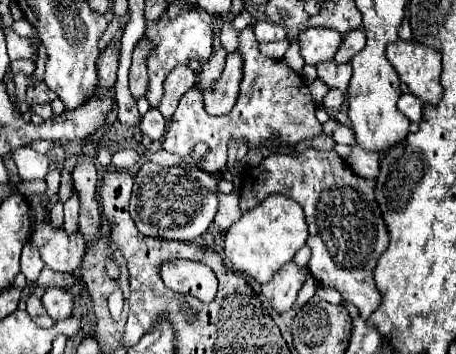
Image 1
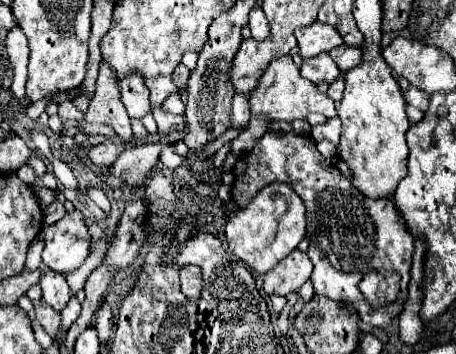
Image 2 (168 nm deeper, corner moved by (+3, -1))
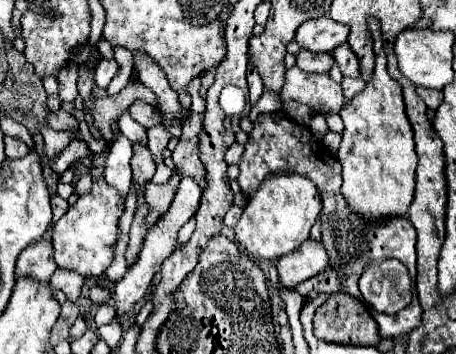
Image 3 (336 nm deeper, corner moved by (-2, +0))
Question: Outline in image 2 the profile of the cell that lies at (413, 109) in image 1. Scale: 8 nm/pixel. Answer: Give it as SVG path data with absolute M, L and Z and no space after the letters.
M410 86L410 90L408 90L408 92L404 92L404 98L406 98L406 102L408 102L410 106L420 108L422 112L426 112L426 110L428 110L428 104L430 104L430 94L426 94L424 90Z

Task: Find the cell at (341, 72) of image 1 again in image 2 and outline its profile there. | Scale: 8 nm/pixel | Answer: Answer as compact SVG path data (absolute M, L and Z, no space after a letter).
M320 54L314 58L304 58L300 64L300 74L310 82L320 84L320 82L334 82L334 78L340 76L340 70L328 54Z

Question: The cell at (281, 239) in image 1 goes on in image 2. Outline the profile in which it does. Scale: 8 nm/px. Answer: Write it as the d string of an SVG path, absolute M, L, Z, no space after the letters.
M268 184L258 196L238 212L230 214L226 222L226 242L230 250L252 270L266 274L284 256L288 256L306 236L306 206L302 198L286 184Z

